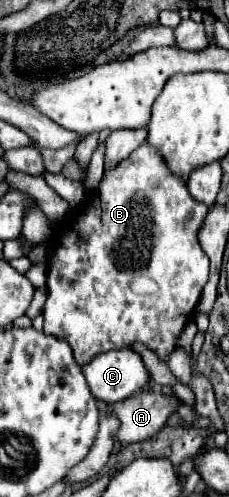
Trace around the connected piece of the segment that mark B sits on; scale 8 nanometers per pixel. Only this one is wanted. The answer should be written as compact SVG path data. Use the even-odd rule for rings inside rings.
M147 142L141 144L141 148L137 148L125 160L121 160L121 164L117 164L117 168L105 170L99 186L87 196L87 200L83 202L79 212L73 210L65 218L65 222L61 222L61 230L59 230L59 224L55 224L53 238L49 238L49 242L47 242L49 250L51 250L51 258L47 264L47 302L43 308L43 318L45 318L43 330L47 334L53 334L53 336L67 340L69 346L73 348L75 360L81 366L85 364L83 360L89 362L99 352L113 350L113 348L125 348L125 346L131 346L133 342L143 342L145 346L155 350L163 362L167 362L167 356L175 350L175 338L181 332L181 328L187 324L189 314L195 310L195 304L199 302L201 290L203 290L207 276L209 276L209 258L205 256L205 252L201 250L201 246L197 242L197 232L199 232L205 216L207 216L207 206L191 198L185 180L169 170L163 156L151 144L147 144Z

